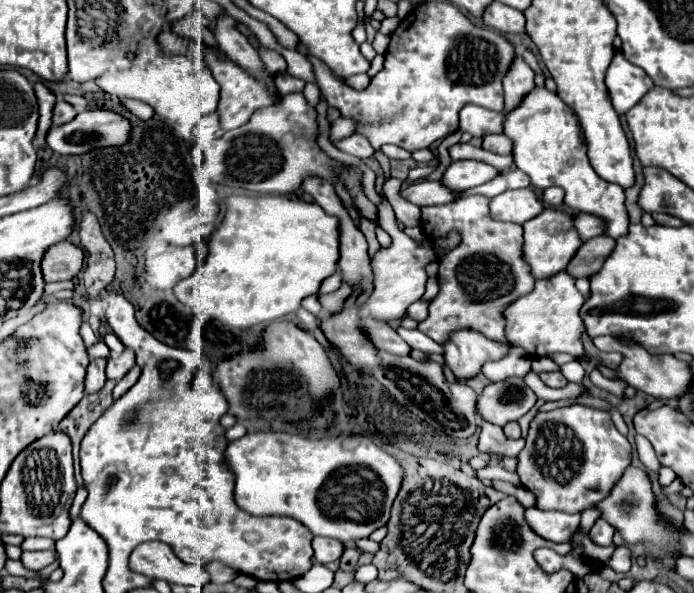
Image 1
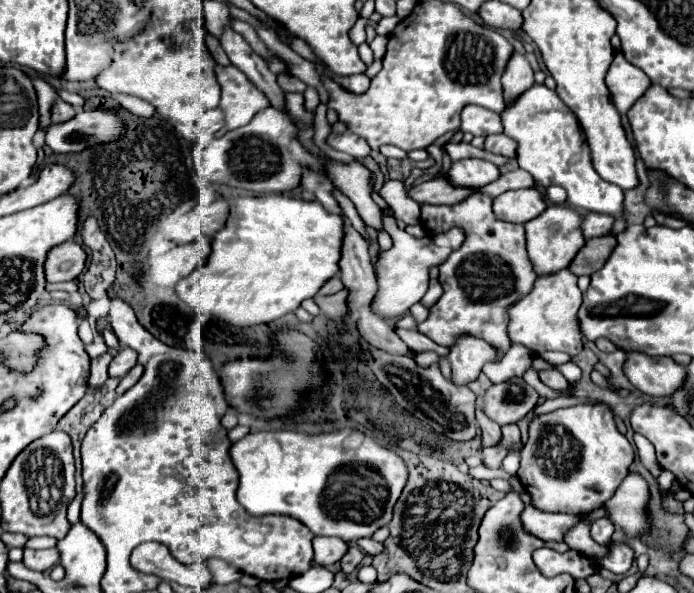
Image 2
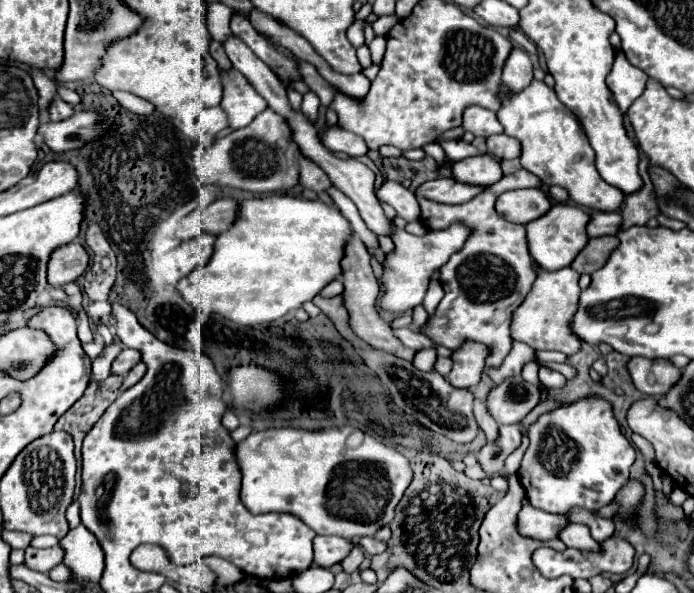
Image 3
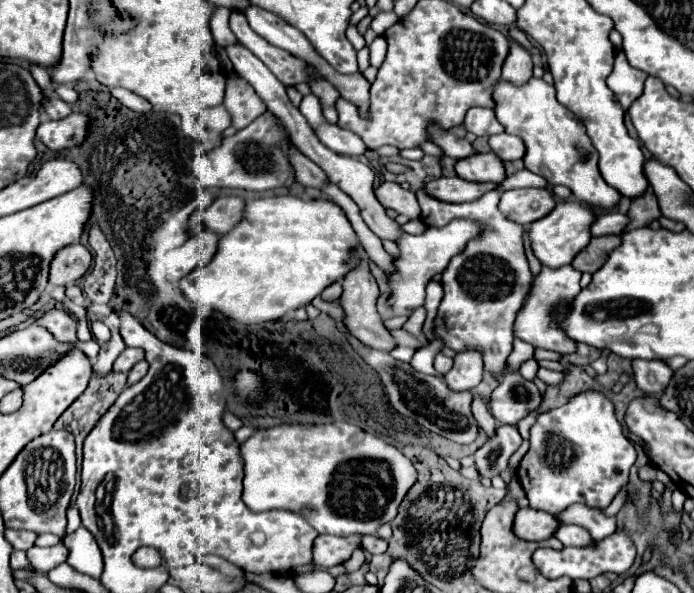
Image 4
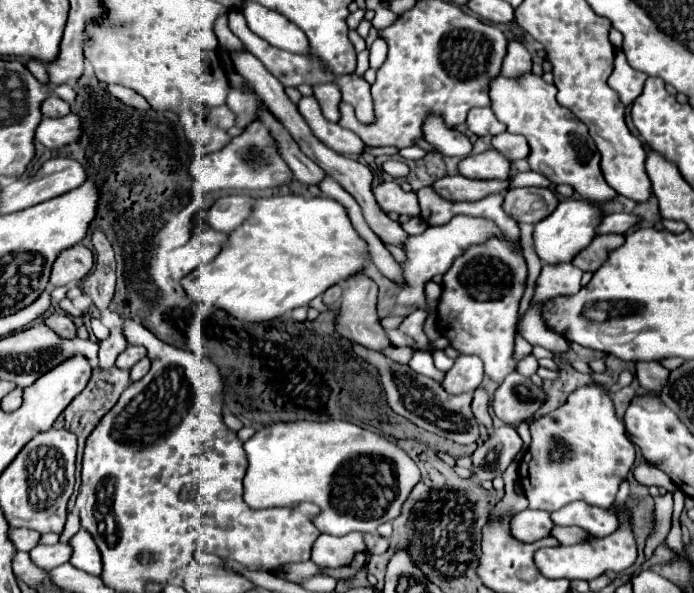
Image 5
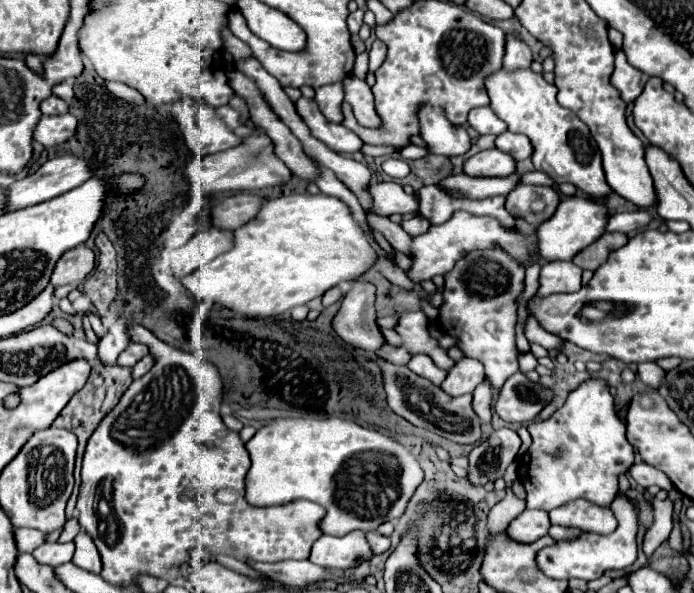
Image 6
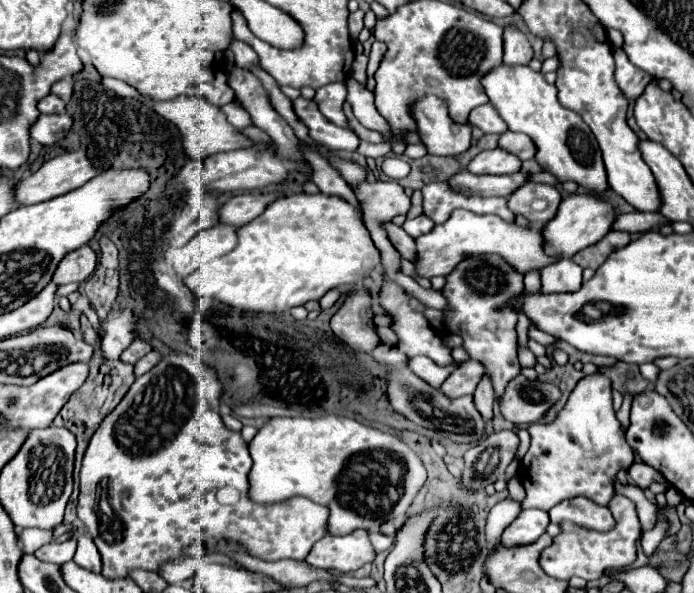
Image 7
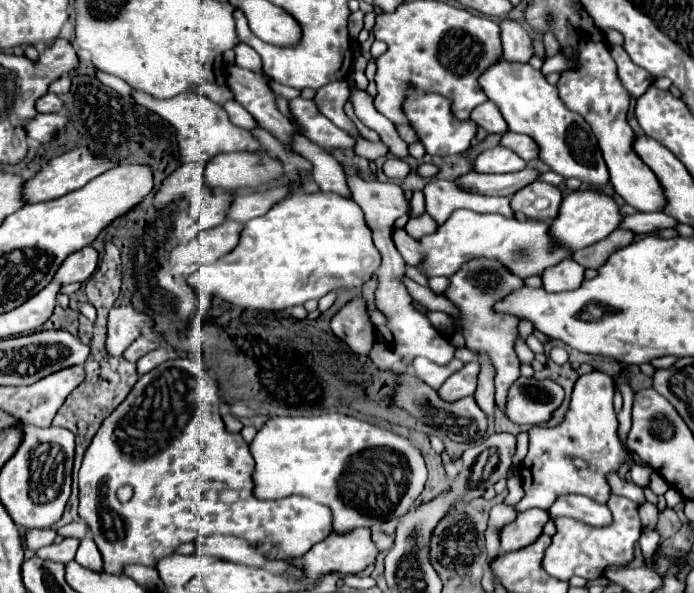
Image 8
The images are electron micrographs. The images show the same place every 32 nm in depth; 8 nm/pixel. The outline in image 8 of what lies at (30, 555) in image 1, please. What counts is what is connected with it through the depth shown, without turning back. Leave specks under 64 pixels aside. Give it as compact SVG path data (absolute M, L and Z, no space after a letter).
M64 538L60 544L50 544L50 546L44 546L36 552L38 558L42 560L52 560L52 562L62 562L66 564L68 560L74 560L74 554L76 554L76 548L78 548L80 540L76 538Z

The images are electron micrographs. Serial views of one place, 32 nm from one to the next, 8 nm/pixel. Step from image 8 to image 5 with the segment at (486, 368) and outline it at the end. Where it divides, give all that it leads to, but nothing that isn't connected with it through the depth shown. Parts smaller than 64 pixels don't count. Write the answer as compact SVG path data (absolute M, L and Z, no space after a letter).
M480 388L474 392L472 412L474 412L474 416L476 416L476 420L480 424L484 424L488 430L492 430L492 416L488 412L488 394L484 390L480 390Z

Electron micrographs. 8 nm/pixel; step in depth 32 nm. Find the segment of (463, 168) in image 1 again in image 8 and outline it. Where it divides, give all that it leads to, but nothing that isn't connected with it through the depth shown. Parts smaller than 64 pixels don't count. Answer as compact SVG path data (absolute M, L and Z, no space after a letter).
M496 146L492 150L484 150L478 154L472 162L472 170L480 174L506 174L506 172L518 172L524 168L524 160L520 156L512 154L504 146Z

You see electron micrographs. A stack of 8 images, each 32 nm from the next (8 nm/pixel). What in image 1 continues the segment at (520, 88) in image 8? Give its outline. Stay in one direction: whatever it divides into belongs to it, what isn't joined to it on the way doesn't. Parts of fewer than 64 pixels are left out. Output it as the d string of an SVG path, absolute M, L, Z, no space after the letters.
M534 88L516 110L504 120L504 134L514 142L512 156L518 170L530 178L534 190L558 186L564 190L564 204L574 212L586 212L604 220L604 236L618 240L628 234L628 212L624 208L624 190L618 184L602 180L588 162L586 144L578 116L558 94L546 88Z

